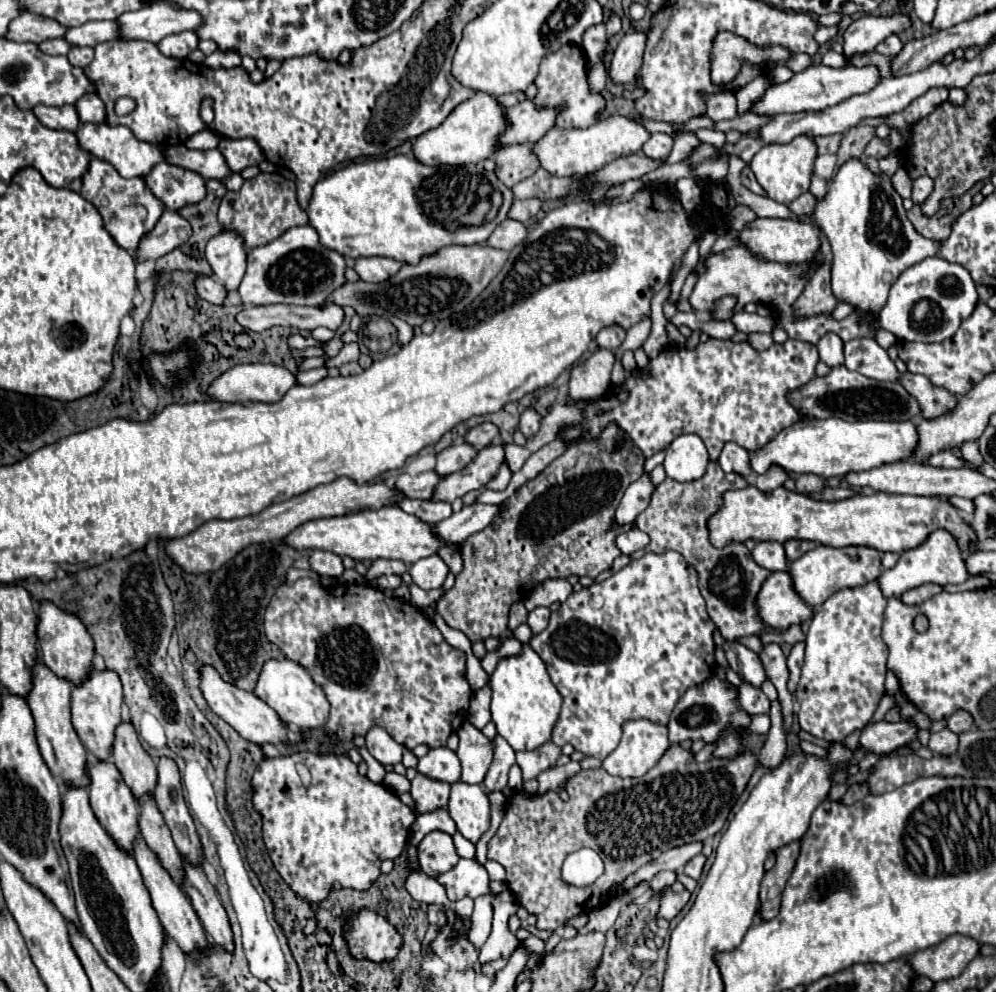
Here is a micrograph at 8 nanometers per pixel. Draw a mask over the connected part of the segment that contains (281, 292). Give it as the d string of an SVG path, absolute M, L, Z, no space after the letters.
M310 225L292 227L278 239L248 253L248 269L238 287L244 305L322 305L330 293L346 285L346 257L326 249Z

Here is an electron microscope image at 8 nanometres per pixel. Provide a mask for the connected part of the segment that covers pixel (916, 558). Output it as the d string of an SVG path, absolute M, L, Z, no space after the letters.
M936 529L934 533L928 535L924 543L920 543L914 549L904 551L898 563L878 577L880 589L886 597L900 597L904 591L924 585L924 583L948 585L948 583L964 583L966 579L970 579L970 573L966 573L966 565L964 565L964 557L958 547L958 541L946 529Z

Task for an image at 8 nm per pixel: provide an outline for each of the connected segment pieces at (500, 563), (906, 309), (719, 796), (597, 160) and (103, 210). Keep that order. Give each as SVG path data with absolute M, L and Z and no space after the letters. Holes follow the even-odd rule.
M608 425L596 441L570 445L564 455L554 459L542 473L526 481L510 499L504 501L506 511L496 523L488 525L484 531L468 537L462 545L464 569L456 577L456 585L440 597L436 611L444 617L448 627L460 629L470 641L484 641L488 637L504 637L508 631L508 609L516 601L524 601L528 591L546 579L566 579L568 575L596 577L598 573L612 567L612 561L620 555L616 545L618 533L626 533L636 525L614 523L616 507L626 491L626 487L636 481L644 471L644 455L622 433L616 425Z
M926 257L904 269L890 287L888 301L880 311L880 327L902 341L940 343L956 333L958 325L972 315L976 303L976 285L962 265L950 263L942 257Z
M670 745L664 757L656 763L656 767L644 777L622 779L622 777L608 775L604 769L592 769L592 771L582 769L566 783L566 791L570 795L566 803L554 791L548 791L544 795L534 795L534 797L526 793L512 795L496 835L488 843L488 859L498 861L506 869L508 887L518 897L520 905L524 905L528 913L538 915L536 927L556 931L568 919L582 913L590 913L592 909L600 907L598 905L600 901L612 897L614 891L622 885L622 881L630 873L638 871L644 863L650 863L650 859L656 859L664 851L680 847L684 843L704 841L708 837L714 837L724 827L728 813L732 811L742 791L746 789L748 779L756 767L758 767L758 757L752 751L742 751L732 759L714 757L706 763L698 763L694 759L694 753L690 753L688 749L680 745ZM582 847L596 849L606 863L606 871L592 885L594 889L590 897L588 897L588 887L576 889L562 883L560 879L560 869L566 855Z
M610 115L610 117L598 119L594 125L586 127L586 129L558 129L558 127L554 127L540 141L536 141L534 153L538 155L540 165L546 171L550 171L552 175L558 175L558 177L566 177L566 175L574 175L574 173L598 171L618 157L638 153L648 137L650 137L650 133L644 131L642 125L630 121L628 117Z
M102 159L90 161L90 167L82 177L80 195L98 209L98 213L104 219L104 227L110 233L110 237L116 241L116 245L120 245L130 253L138 249L138 241L142 241L142 237L150 233L150 229L154 229L154 225L158 223L158 217L164 213L162 201L158 201L158 197L150 193L150 187L146 185L144 177L124 179L114 169L114 165Z

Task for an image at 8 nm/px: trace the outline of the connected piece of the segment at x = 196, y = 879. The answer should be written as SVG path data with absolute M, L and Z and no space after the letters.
M182 861L182 869L186 869L186 881L182 881L182 889L198 913L206 933L216 945L232 951L234 945L230 923L214 885L208 881L204 869L194 869L194 865L186 865L186 861Z

